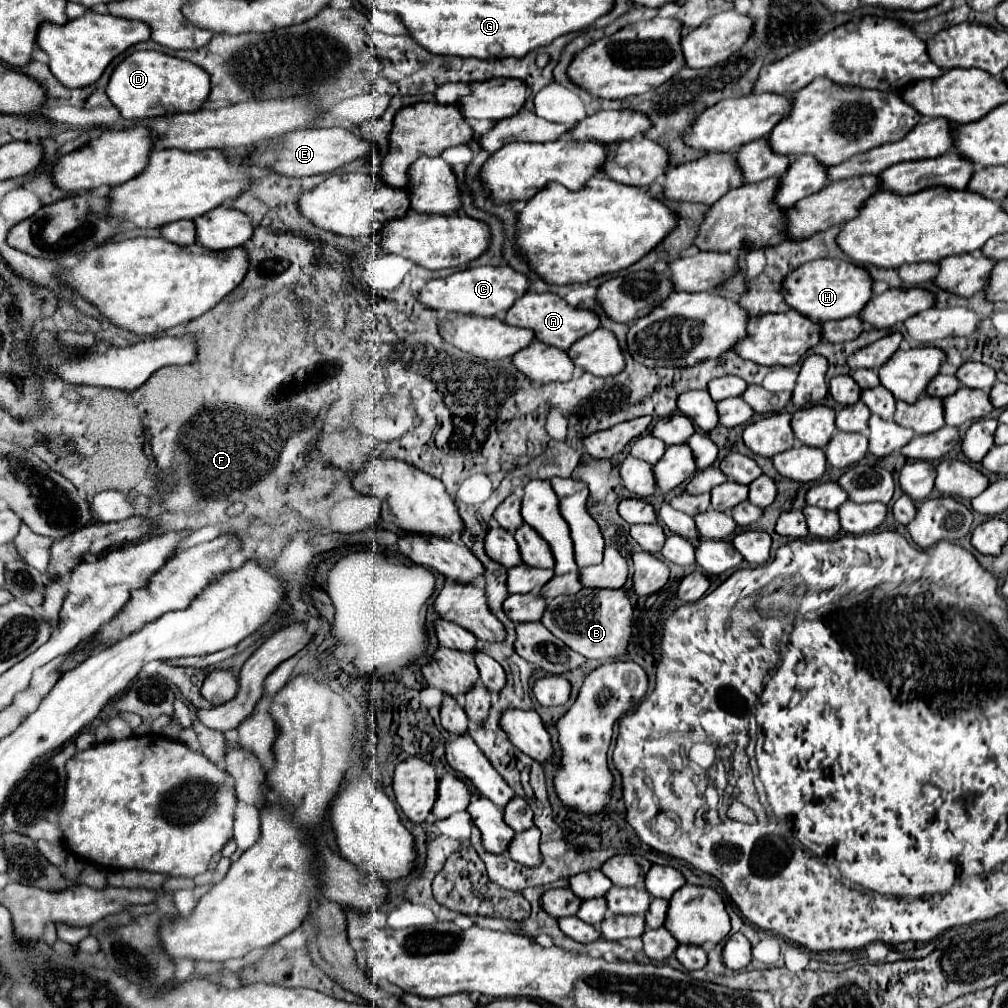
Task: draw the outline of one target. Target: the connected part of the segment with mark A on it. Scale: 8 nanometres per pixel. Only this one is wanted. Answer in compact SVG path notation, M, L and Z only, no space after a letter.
M527 293L527 295L523 295L521 299L517 299L513 303L513 307L503 317L503 323L531 329L535 333L537 341L567 351L575 341L579 341L579 337L583 337L583 335L587 335L587 333L591 333L591 331L595 331L599 327L599 317L593 311L569 307L565 303L565 299L561 299L555 293L543 293L543 295L539 295L539 293Z

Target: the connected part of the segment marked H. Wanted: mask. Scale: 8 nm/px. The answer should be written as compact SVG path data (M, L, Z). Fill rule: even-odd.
M819 259L801 265L783 279L781 295L785 303L797 313L805 315L813 323L825 323L831 319L843 319L857 315L871 299L871 277L863 267L857 267L843 259Z

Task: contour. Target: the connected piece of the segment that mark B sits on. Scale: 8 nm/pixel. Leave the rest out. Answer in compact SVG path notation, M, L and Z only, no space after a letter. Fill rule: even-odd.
M581 589L573 595L547 599L547 609L541 617L541 623L567 647L575 649L587 659L619 659L627 653L631 619L633 607L623 589Z

